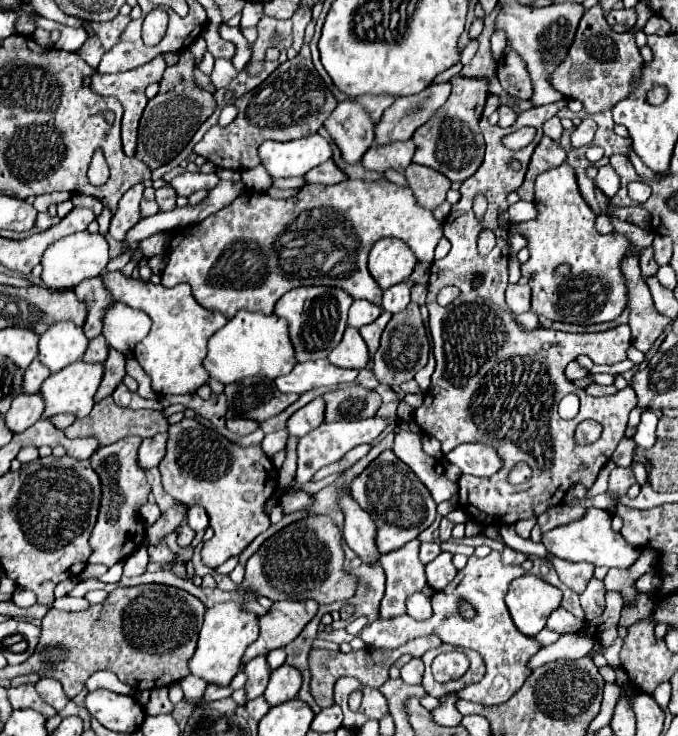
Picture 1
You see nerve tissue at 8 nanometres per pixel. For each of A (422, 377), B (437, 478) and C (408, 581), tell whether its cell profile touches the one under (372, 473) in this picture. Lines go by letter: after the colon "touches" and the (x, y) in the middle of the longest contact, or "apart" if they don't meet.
A: apart
B: touches (415, 475)
C: touches (399, 547)

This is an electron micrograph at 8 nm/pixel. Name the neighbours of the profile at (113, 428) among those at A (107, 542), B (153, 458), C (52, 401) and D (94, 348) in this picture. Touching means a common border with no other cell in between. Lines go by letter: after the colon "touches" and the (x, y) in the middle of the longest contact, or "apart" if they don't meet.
A: touches (131, 435)
B: touches (154, 434)
C: touches (87, 414)
D: apart

